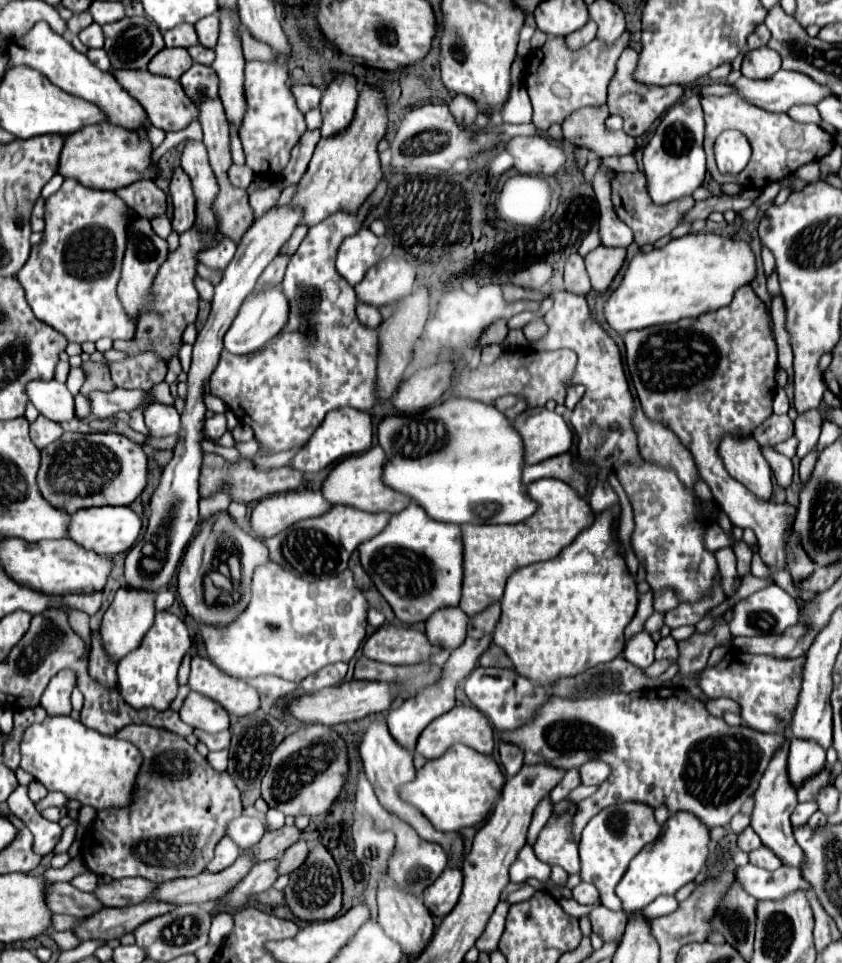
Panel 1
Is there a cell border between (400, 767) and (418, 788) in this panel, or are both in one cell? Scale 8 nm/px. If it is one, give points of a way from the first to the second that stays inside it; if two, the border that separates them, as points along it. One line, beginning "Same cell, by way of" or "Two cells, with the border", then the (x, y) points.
Two cells, with the border (417, 768), (417, 774), (414, 780), (408, 782), (407, 784), (401, 785), (401, 787), (398, 788), (399, 796)

